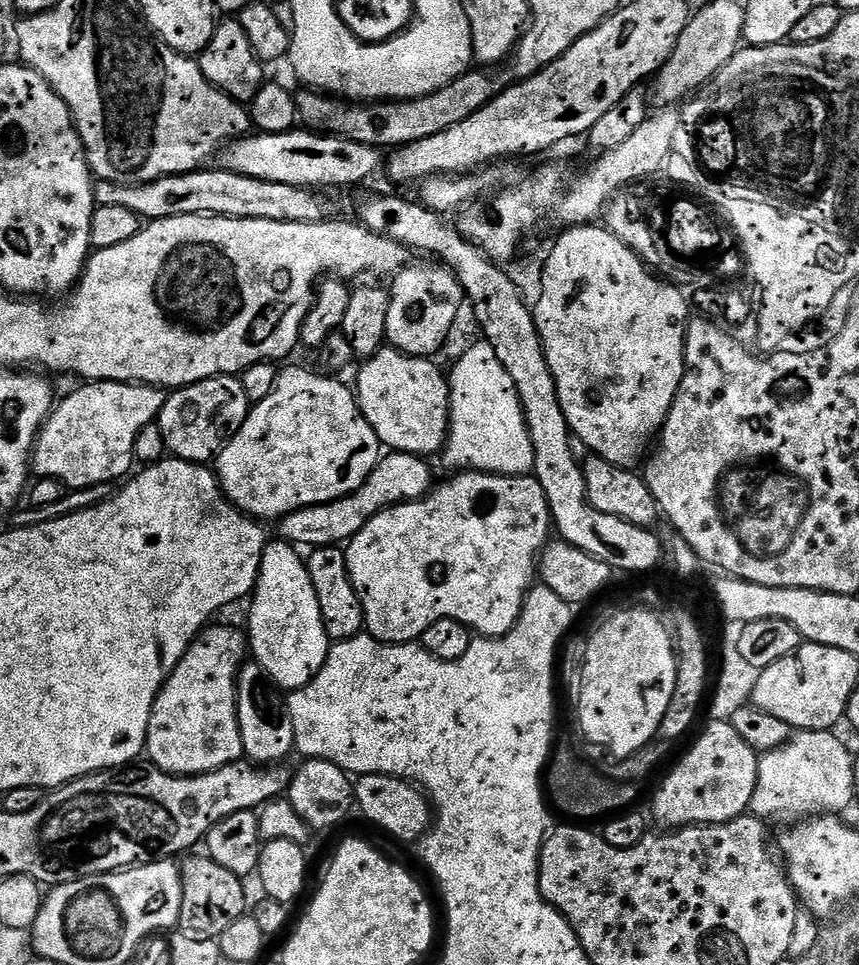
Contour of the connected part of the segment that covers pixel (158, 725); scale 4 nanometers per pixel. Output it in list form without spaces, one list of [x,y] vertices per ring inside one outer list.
[[[220,622],[204,629],[196,641],[182,654],[178,666],[166,678],[154,706],[150,710],[146,756],[151,763],[172,776],[201,776],[244,756],[242,734],[236,705],[236,679],[250,656],[250,641],[243,631],[227,628]]]

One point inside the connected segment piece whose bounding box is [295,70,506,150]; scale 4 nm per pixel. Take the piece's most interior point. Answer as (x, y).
(395, 123)

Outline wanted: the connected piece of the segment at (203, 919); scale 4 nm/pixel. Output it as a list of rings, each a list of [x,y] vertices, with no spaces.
[[[207,854],[191,856],[187,857],[188,861],[180,864],[182,910],[179,931],[197,938],[219,938],[226,926],[238,922],[238,918],[246,915],[250,900],[248,902],[248,896],[244,893],[245,881],[230,874],[230,870],[222,870],[222,866],[218,866],[218,862],[211,860]]]

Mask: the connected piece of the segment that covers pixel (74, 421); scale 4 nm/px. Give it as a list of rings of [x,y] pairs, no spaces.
[[[97,380],[84,382],[81,385],[77,392],[70,393],[61,404],[59,401],[48,413],[47,420],[36,434],[30,461],[31,471],[37,477],[45,476],[61,480],[65,489],[68,490],[93,488],[99,484],[111,485],[112,480],[118,479],[119,476],[127,477],[133,471],[132,447],[134,442],[141,430],[159,417],[166,399],[165,393],[161,389],[150,384]]]

